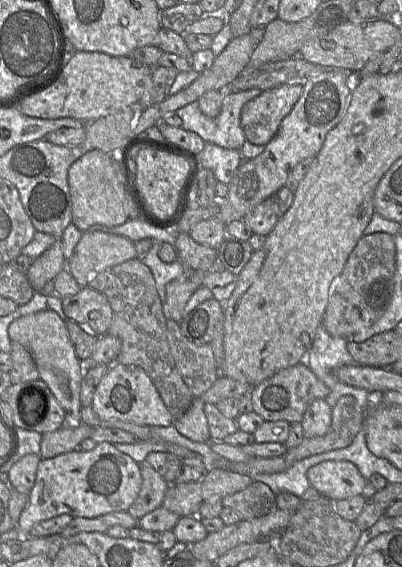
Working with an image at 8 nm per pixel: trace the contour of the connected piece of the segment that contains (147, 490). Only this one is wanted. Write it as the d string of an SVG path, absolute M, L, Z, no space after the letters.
M140 464L142 486L138 497L127 512L136 520L162 506L170 486L150 465Z

